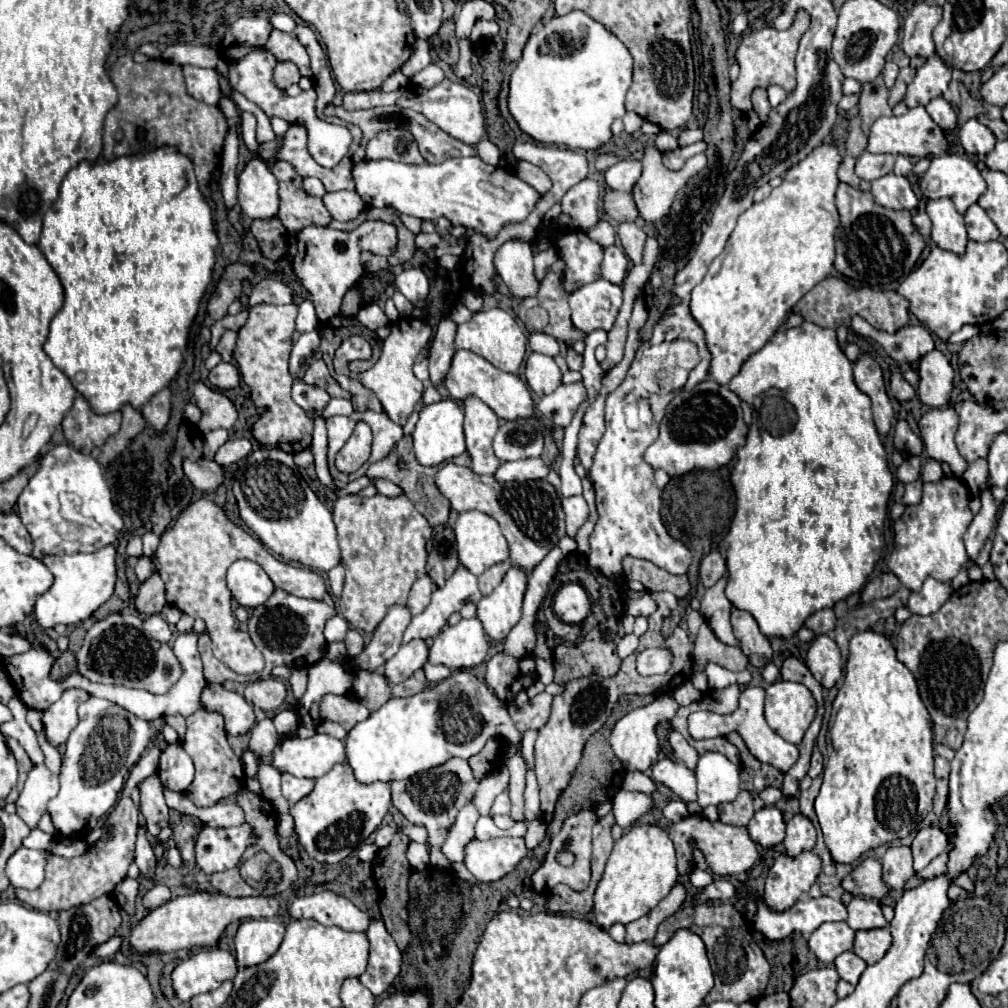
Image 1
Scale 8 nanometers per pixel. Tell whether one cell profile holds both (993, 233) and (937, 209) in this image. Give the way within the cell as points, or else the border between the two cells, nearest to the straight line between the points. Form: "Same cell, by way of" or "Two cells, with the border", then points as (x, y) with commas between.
Two cells, with the border (964, 215), (969, 240)

